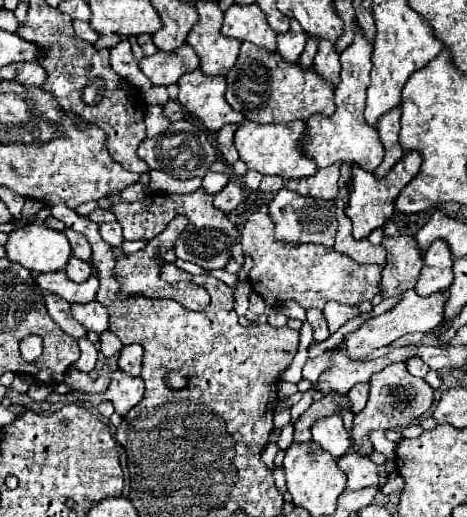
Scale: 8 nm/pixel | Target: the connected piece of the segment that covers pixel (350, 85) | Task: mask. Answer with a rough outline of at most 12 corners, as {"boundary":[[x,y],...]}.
{"boundary":[[357,26],[341,52],[333,116],[307,120],[317,168],[349,160],[375,172],[383,144],[363,118],[371,52]]}

